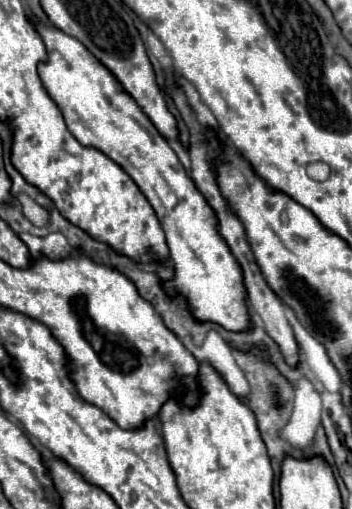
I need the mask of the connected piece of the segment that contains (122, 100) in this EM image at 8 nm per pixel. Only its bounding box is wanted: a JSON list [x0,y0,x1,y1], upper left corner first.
[32,19,250,331]

